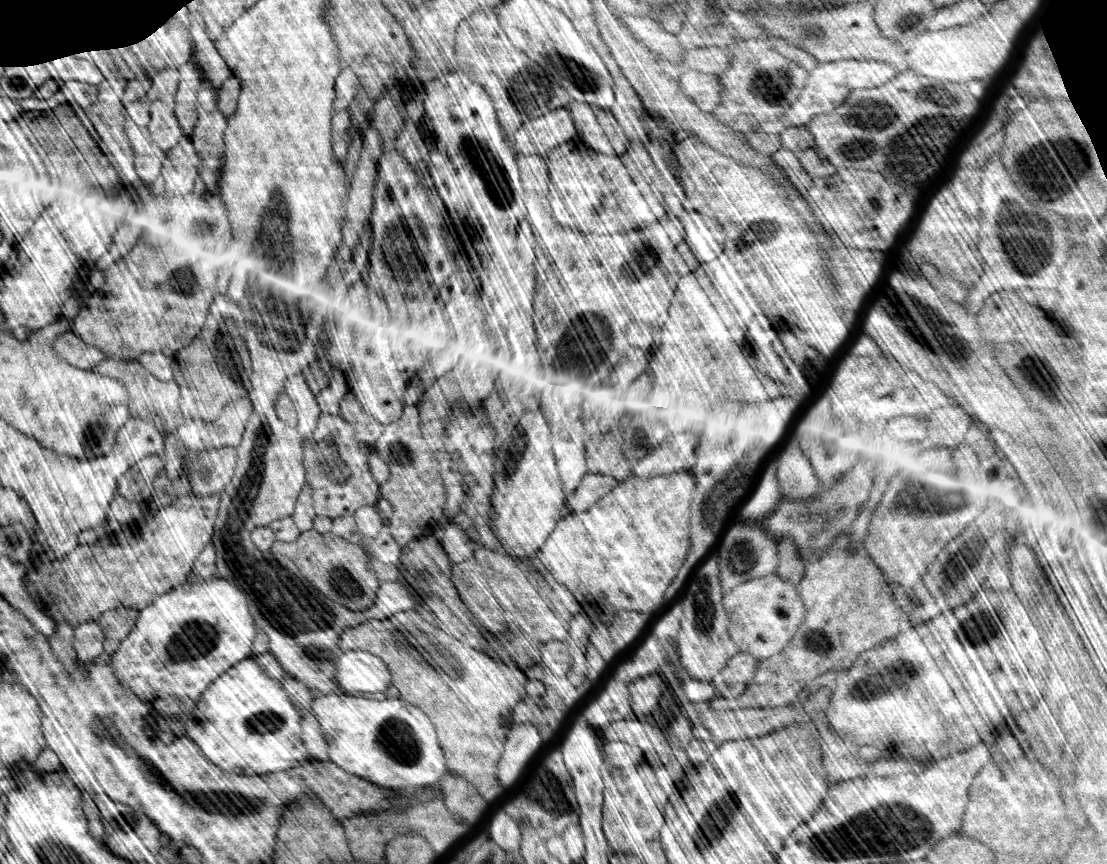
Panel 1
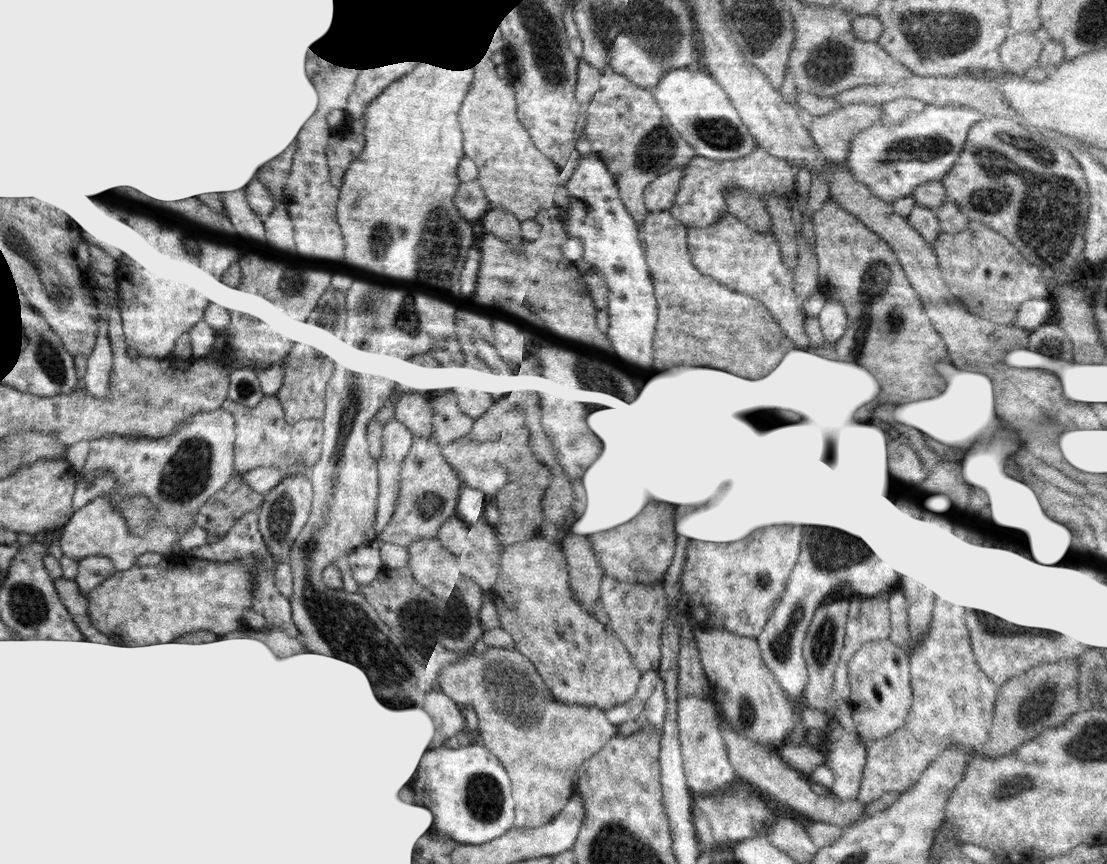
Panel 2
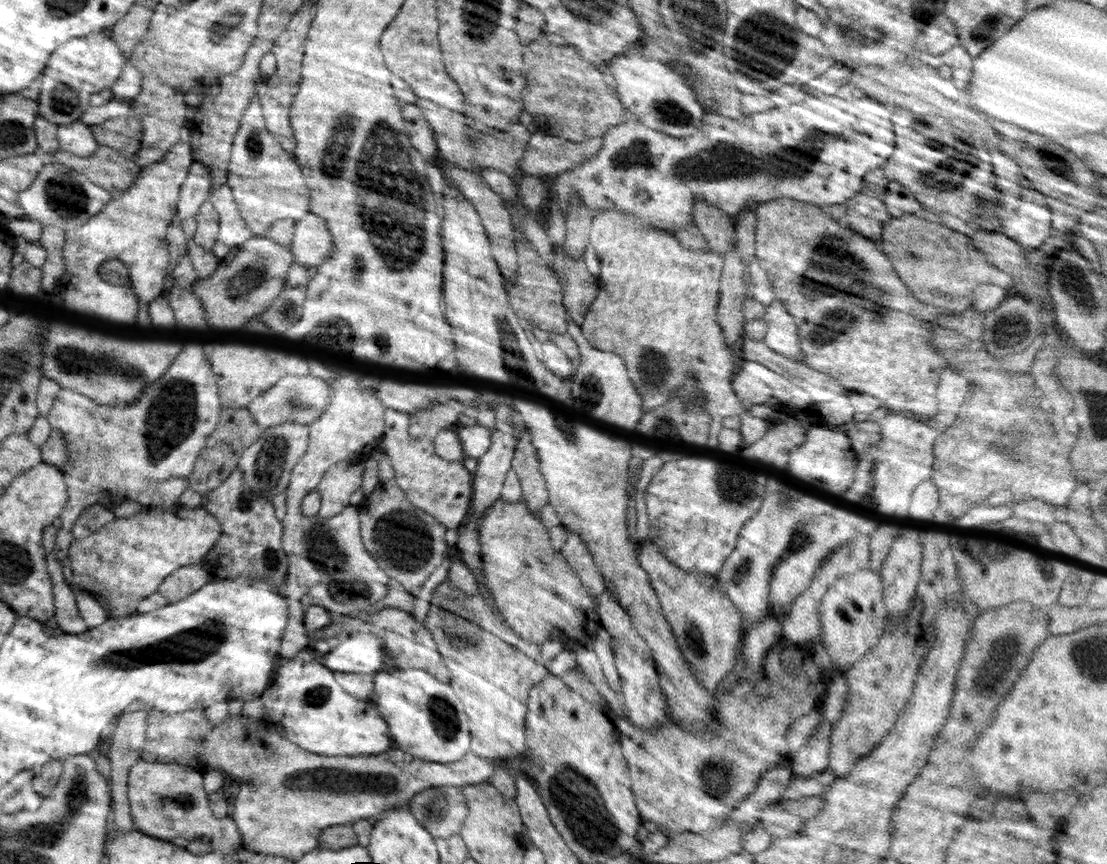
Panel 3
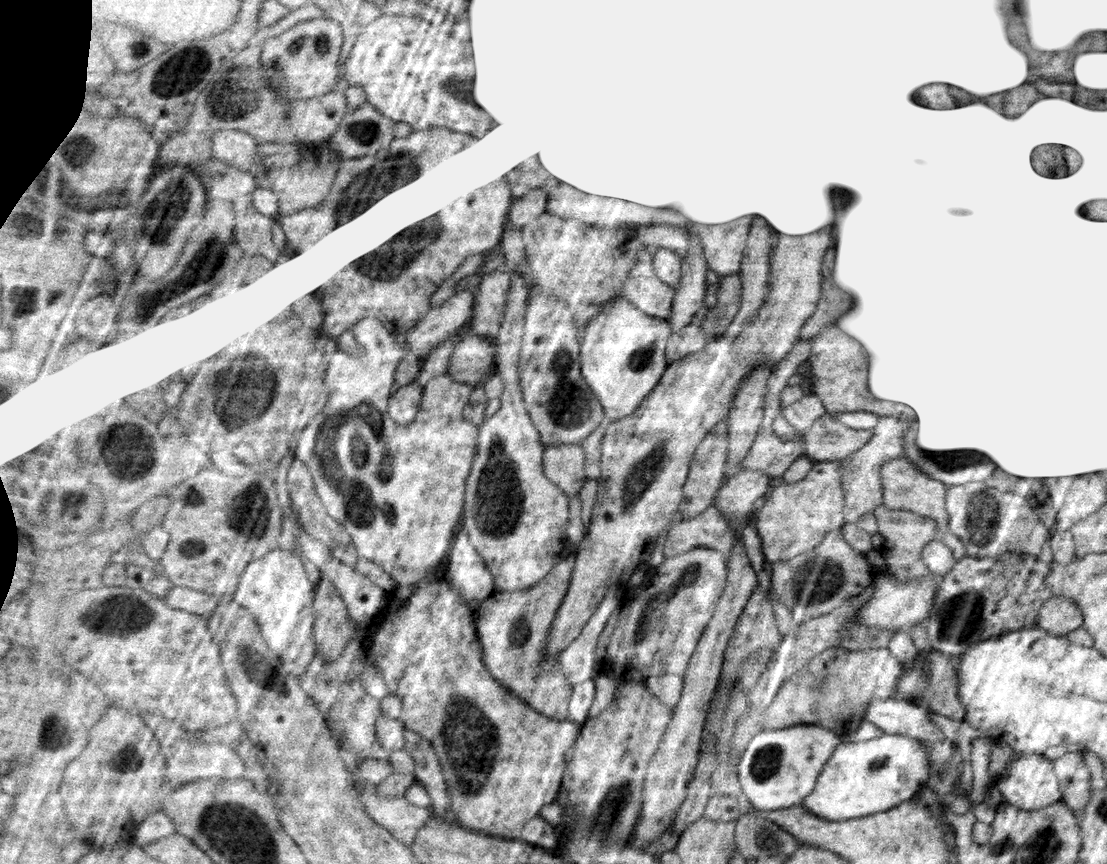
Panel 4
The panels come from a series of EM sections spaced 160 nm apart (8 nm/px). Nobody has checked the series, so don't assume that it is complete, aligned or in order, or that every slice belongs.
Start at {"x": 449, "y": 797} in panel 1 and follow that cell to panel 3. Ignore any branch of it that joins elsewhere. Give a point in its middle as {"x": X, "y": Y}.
{"x": 494, "y": 837}

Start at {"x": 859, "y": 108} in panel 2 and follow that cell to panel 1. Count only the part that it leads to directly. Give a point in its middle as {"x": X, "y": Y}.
{"x": 703, "y": 88}

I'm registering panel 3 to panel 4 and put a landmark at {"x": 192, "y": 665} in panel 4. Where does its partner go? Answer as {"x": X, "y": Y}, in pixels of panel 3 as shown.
{"x": 1040, "y": 705}

